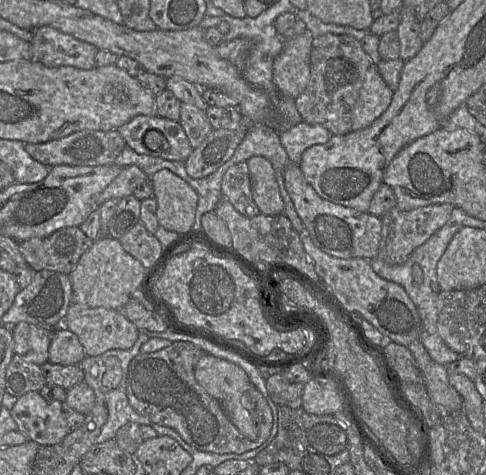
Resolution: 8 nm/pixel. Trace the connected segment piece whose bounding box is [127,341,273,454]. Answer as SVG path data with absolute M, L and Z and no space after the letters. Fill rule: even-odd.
M174 341L164 349L139 353L128 368L127 398L131 407L152 422L171 428L195 449L216 454L243 454L260 447L269 437L273 415L261 392L251 383L241 402L258 424L256 440L246 438L230 421L220 403L196 381L194 369L205 352L191 342Z

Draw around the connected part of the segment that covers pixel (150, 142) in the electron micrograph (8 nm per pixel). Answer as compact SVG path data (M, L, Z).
M138 115L117 130L126 145L139 154L185 162L193 151L179 121Z

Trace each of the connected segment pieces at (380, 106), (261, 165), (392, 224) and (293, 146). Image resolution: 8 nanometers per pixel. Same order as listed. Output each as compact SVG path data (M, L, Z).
M371 63L353 111L352 131L366 128L379 118L389 107L393 94L378 72L377 64Z
M253 156L247 164L252 197L260 213L268 216L282 214L284 202L271 162L263 156Z
M449 203L433 204L410 211L403 211L398 207L392 208L381 217L382 233L376 258L390 265L405 263L417 247L446 224L453 209L454 206Z
M300 122L289 129L278 130L280 143L286 151L290 162L299 165L303 152L316 144L326 143L331 132L318 124Z

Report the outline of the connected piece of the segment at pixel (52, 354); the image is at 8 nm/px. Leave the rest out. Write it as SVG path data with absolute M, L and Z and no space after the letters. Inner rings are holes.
M61 325L52 331L49 346L49 362L60 365L80 365L86 357L77 335Z

